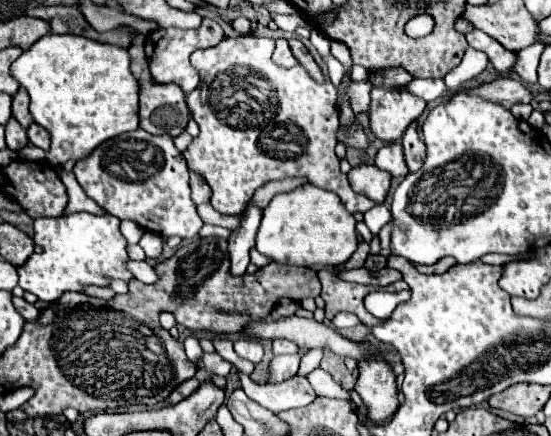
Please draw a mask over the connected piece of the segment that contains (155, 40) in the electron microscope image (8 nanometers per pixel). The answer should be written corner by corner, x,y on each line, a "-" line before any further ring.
203,18
201,26
195,28
195,30
179,30
179,28
153,30
147,36
147,42
145,42
145,54
147,54
151,76
161,84
167,84
167,82
177,84
185,94
193,92
197,88
197,84
199,84
199,76
189,64
191,52
199,50
199,48
211,48
211,46
219,44
223,38
225,38
225,34
223,34
221,26
211,18

